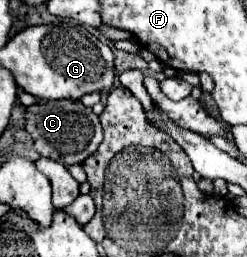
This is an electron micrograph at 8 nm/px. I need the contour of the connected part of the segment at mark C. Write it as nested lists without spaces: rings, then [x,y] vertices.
[[[38,99],[34,105],[26,107],[26,131],[34,139],[34,149],[40,157],[60,161],[62,165],[84,163],[102,143],[102,125],[90,107],[84,107],[80,101],[70,99]]]

